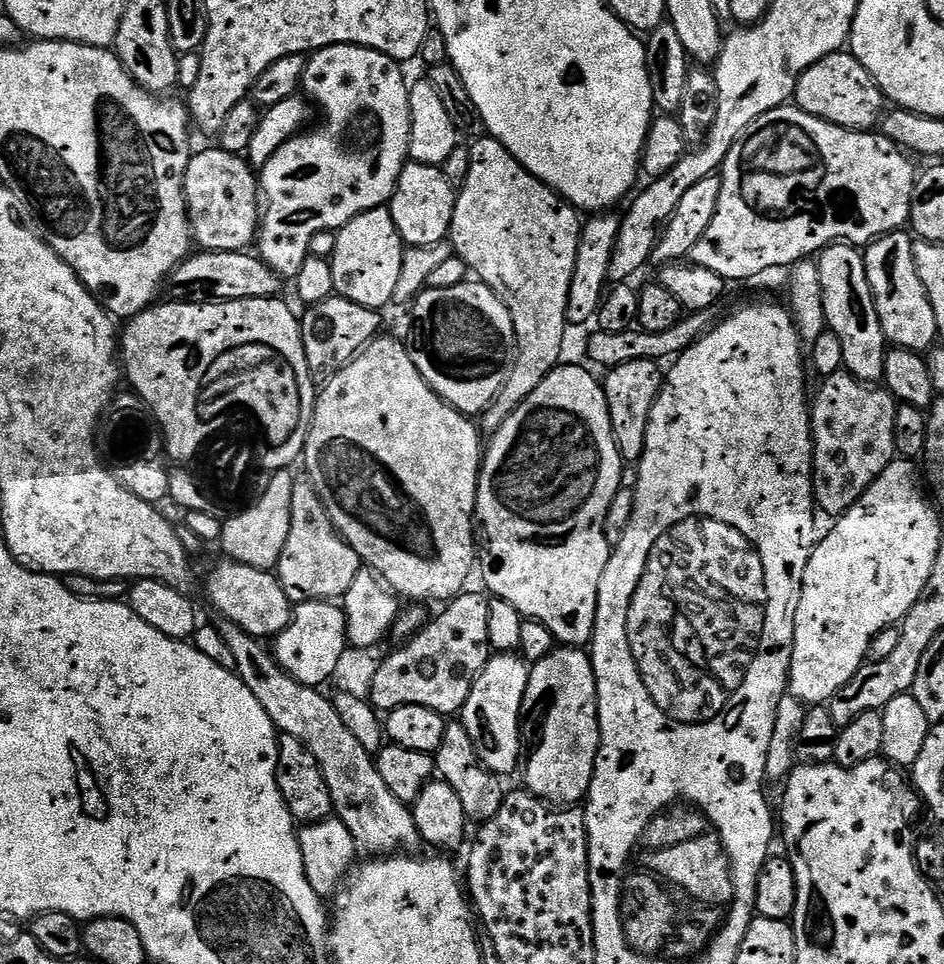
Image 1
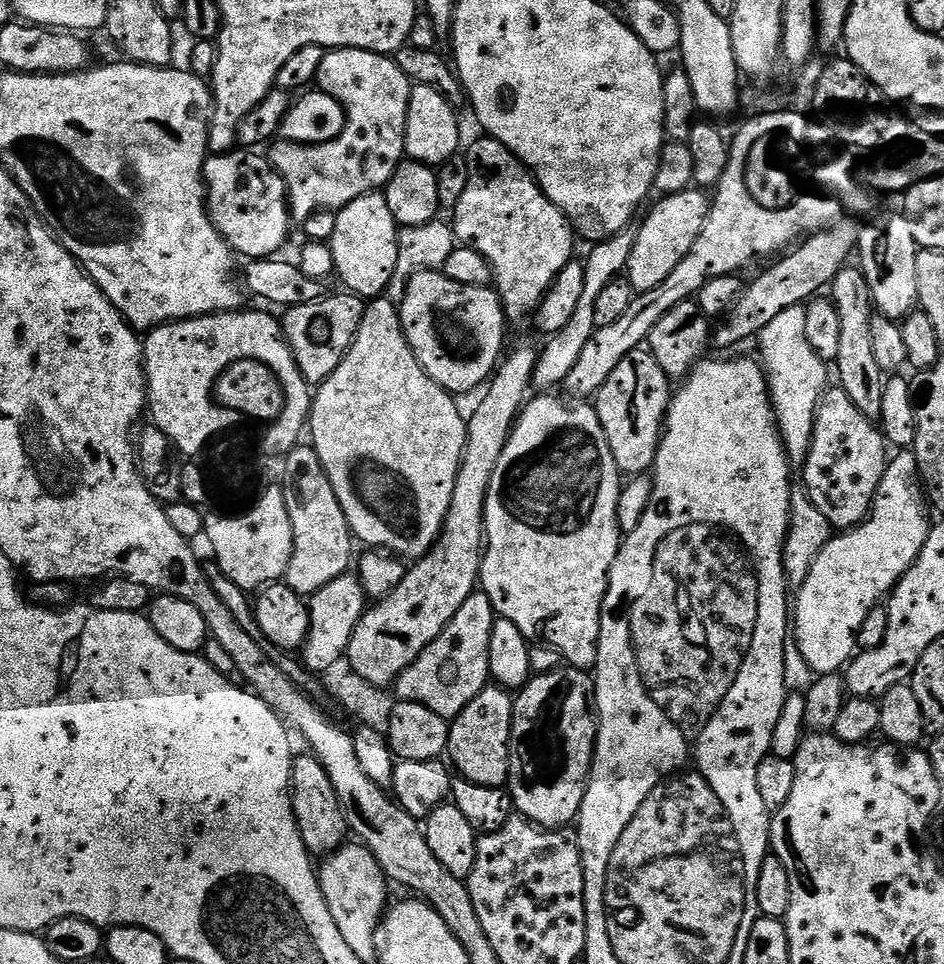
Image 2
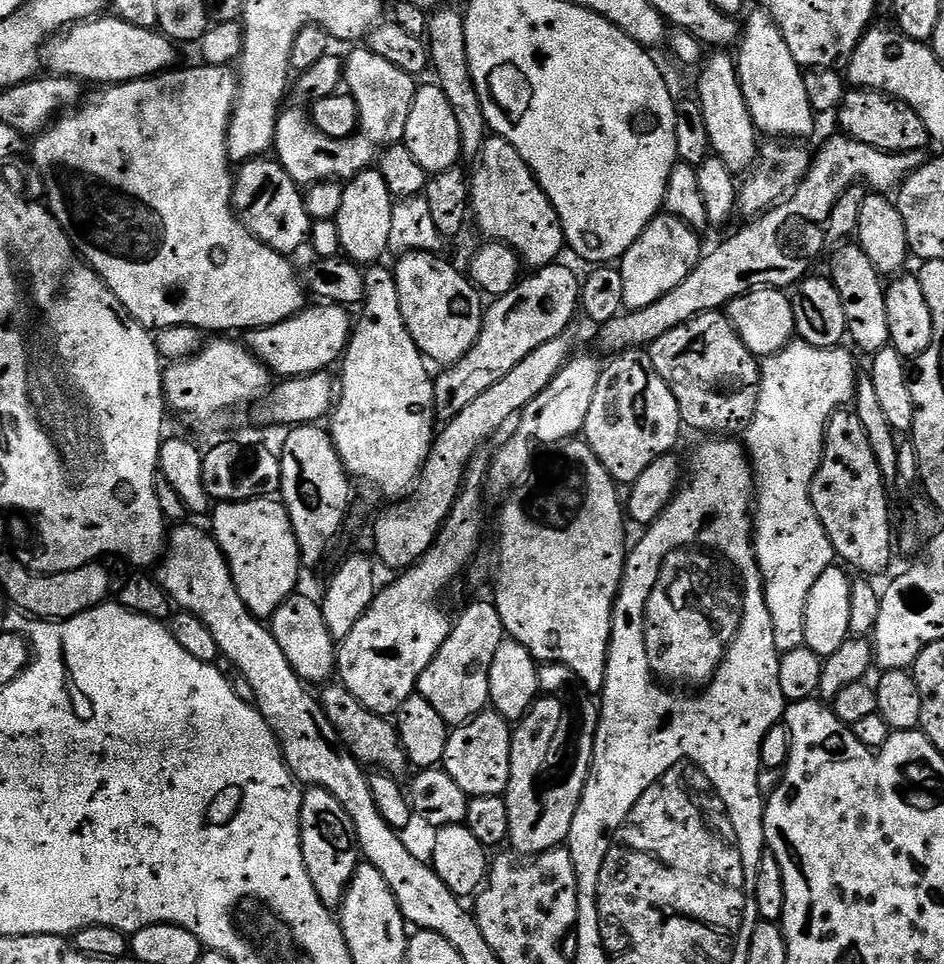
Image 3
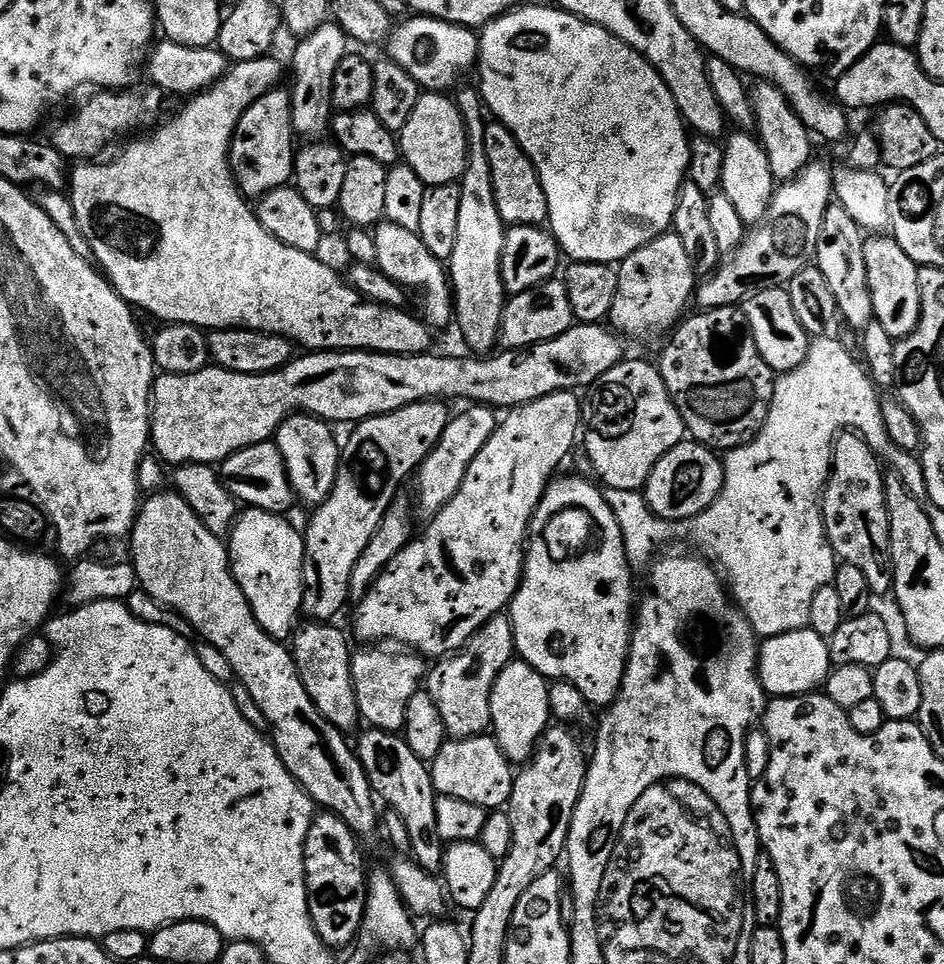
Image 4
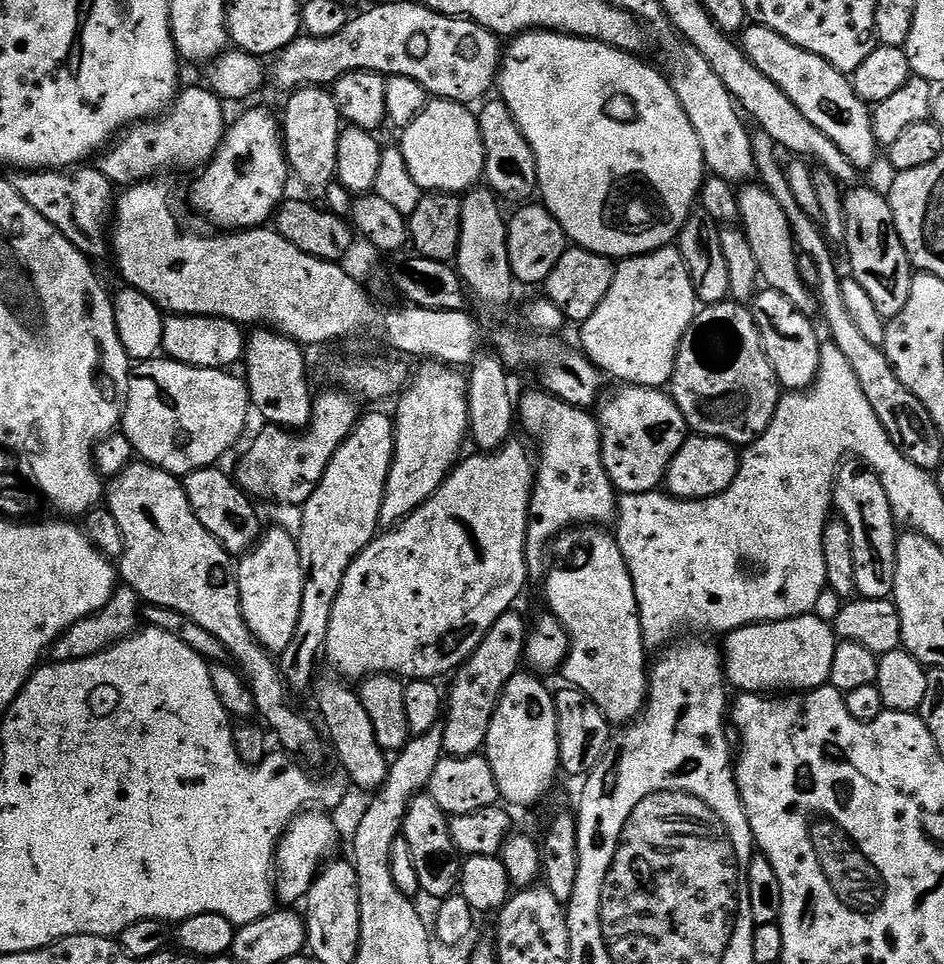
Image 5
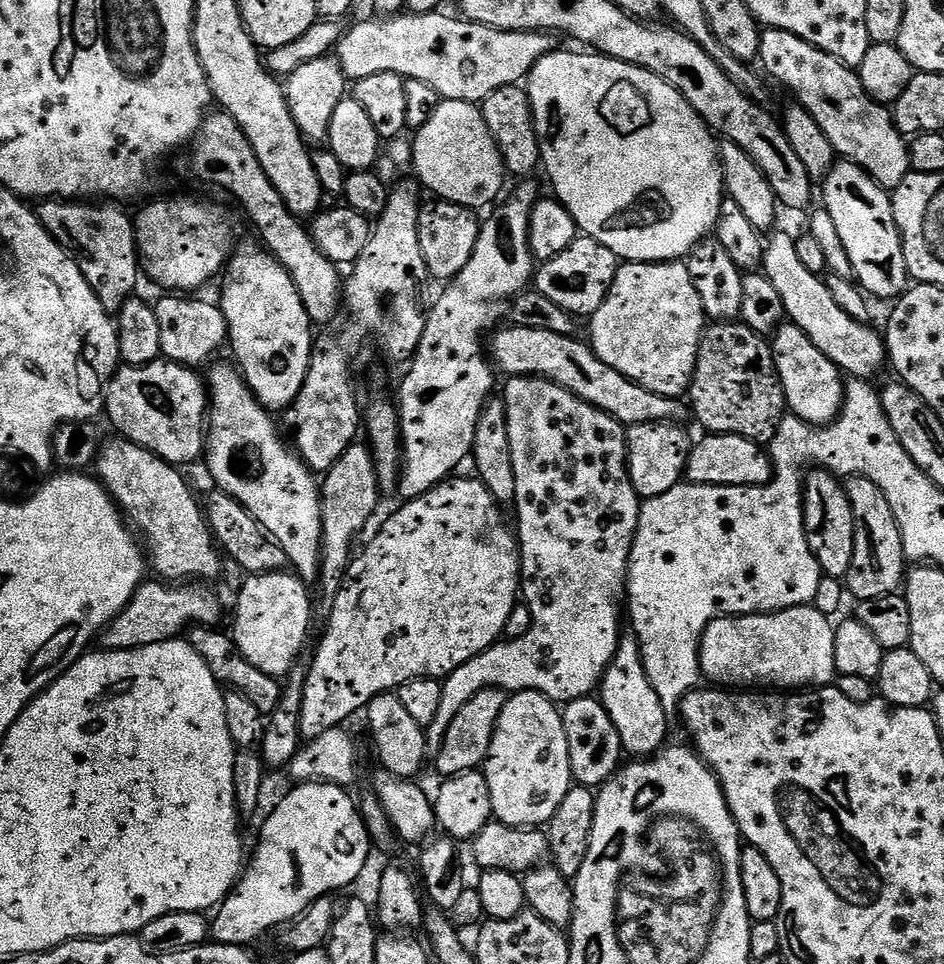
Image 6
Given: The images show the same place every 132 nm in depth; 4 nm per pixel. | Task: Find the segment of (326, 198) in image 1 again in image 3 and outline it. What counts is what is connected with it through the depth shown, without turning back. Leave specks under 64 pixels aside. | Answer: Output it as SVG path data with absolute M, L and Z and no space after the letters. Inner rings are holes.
M361 48L345 59L344 79L349 95L354 97L359 108L358 131L352 133L351 136L340 140L330 139L318 130L316 124L311 121L309 113L300 106L285 107L276 121L273 144L275 159L288 171L292 181L298 185L323 184L326 180L347 182L371 167L385 148L401 143L404 139L410 107L413 106L413 99L418 87L415 77L399 70L398 66L387 62L386 58L379 57L378 54L374 54L367 48Z

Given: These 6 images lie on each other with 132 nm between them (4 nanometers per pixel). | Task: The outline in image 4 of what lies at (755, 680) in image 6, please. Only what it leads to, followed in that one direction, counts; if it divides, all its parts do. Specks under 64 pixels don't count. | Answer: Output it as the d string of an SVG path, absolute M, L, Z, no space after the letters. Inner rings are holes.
M806 627L797 632L769 636L759 645L760 684L772 698L807 696L823 689L824 681L834 665L825 637Z

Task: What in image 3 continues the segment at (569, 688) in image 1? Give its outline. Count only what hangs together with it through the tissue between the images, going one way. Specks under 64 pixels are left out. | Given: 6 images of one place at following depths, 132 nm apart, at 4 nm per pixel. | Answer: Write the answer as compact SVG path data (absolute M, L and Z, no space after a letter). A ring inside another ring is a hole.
M544 694L537 699L527 714L515 725L512 734L512 753L510 754L510 782L506 799L510 810L510 830L508 831L507 843L512 844L511 851L525 856L539 856L541 852L549 852L552 848L559 848L565 843L570 834L570 826L574 822L574 814L580 805L580 799L584 793L584 787L588 784L588 777L592 771L592 751L596 741L596 727L600 721L600 710L595 699L592 700L560 700L559 695Z

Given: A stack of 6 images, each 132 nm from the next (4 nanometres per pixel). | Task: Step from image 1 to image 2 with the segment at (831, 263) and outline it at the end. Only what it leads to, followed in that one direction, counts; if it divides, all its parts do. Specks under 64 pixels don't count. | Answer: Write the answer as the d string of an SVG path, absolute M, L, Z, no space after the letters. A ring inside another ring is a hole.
M846 266L830 285L830 299L838 310L842 322L842 339L838 345L838 358L834 362L834 372L840 375L839 387L850 394L850 402L866 414L866 418L879 421L882 414L882 398L886 398L886 374L874 358L874 338L872 337L872 318L874 305L870 286L859 267Z

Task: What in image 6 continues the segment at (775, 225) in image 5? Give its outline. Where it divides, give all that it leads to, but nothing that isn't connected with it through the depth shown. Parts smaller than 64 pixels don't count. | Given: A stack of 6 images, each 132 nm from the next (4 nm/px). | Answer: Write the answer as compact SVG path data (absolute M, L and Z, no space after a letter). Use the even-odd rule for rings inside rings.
M775 232L767 237L764 246L762 272L778 289L785 317L797 324L806 338L810 338L810 342L814 342L814 346L818 346L818 350L830 358L830 362L838 365L841 373L857 380L871 381L876 378L872 376L878 375L880 367L886 364L885 337L881 333L879 336L871 328L871 323L855 320L846 314L846 310L838 310L827 283L821 277L810 274L806 266L802 266L795 239L784 232Z

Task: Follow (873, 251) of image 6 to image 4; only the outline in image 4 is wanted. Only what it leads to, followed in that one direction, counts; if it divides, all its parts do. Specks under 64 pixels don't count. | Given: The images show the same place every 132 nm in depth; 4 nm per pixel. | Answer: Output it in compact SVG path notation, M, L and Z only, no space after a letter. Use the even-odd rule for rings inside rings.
M872 234L864 241L866 278L872 299L872 315L875 323L885 328L892 340L904 340L920 321L920 268L905 254L902 246L888 234Z

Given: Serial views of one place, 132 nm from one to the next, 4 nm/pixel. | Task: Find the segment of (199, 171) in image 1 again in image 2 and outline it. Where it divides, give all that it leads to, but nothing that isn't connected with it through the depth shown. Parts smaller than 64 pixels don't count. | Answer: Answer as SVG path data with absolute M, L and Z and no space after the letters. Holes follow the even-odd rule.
M233 150L209 155L204 162L204 182L206 185L206 203L212 224L222 234L222 238L233 250L233 253L248 256L249 261L272 258L288 240L290 209L288 206L288 187L279 172L272 167L267 155L256 150Z

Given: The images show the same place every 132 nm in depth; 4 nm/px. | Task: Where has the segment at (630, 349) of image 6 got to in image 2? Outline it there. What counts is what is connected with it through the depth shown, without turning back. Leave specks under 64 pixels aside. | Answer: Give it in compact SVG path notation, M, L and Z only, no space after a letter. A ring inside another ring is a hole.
M695 187L657 201L649 210L644 225L638 228L634 250L630 252L628 259L626 279L636 294L662 286L662 282L666 282L666 278L674 274L674 266L678 266L678 262L682 262L682 258L690 254L690 246L698 242L698 234L702 234L702 226L708 220L709 197Z

